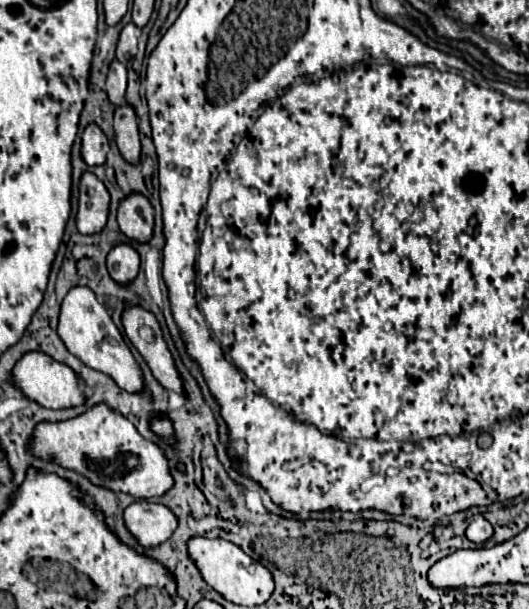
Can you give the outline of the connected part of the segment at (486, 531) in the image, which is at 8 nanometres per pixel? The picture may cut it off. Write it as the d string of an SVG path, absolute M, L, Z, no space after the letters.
M477 517L469 527L467 527L467 539L475 541L475 543L483 543L493 535L493 527L489 521L485 521L483 517Z

